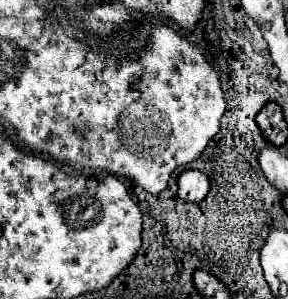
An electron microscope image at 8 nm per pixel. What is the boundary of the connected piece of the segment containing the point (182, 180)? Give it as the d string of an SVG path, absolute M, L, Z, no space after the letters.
M185 169L179 175L179 197L199 203L209 193L209 177L197 169Z

